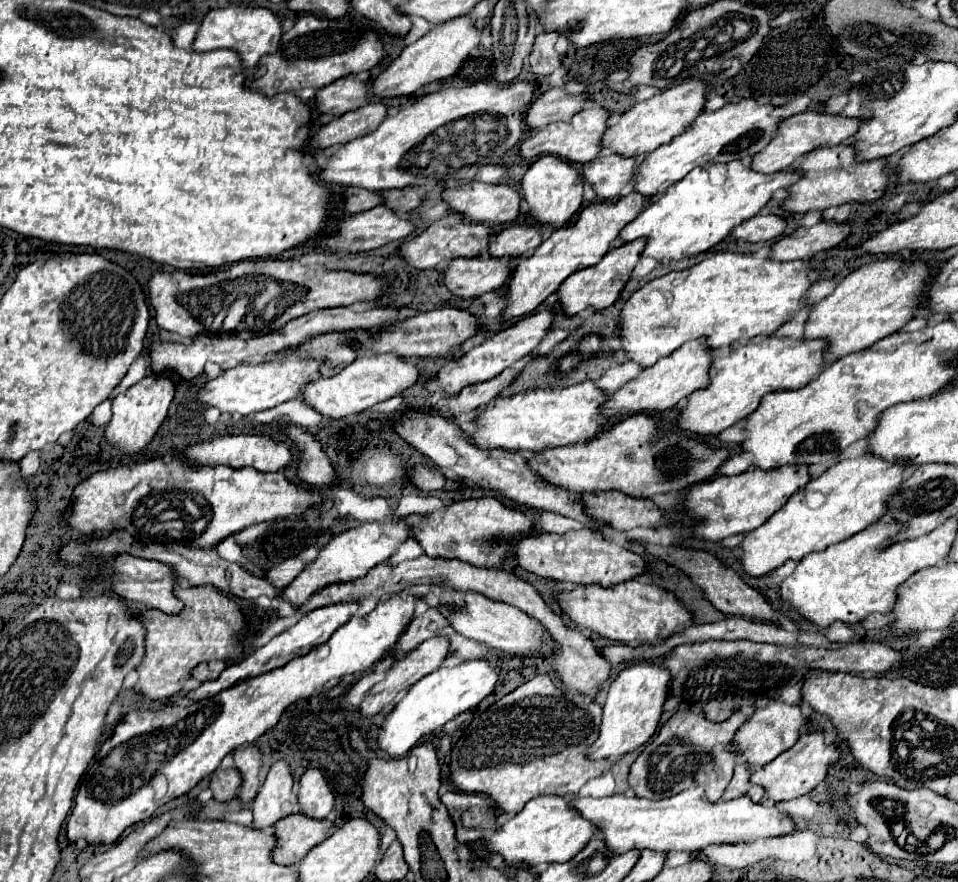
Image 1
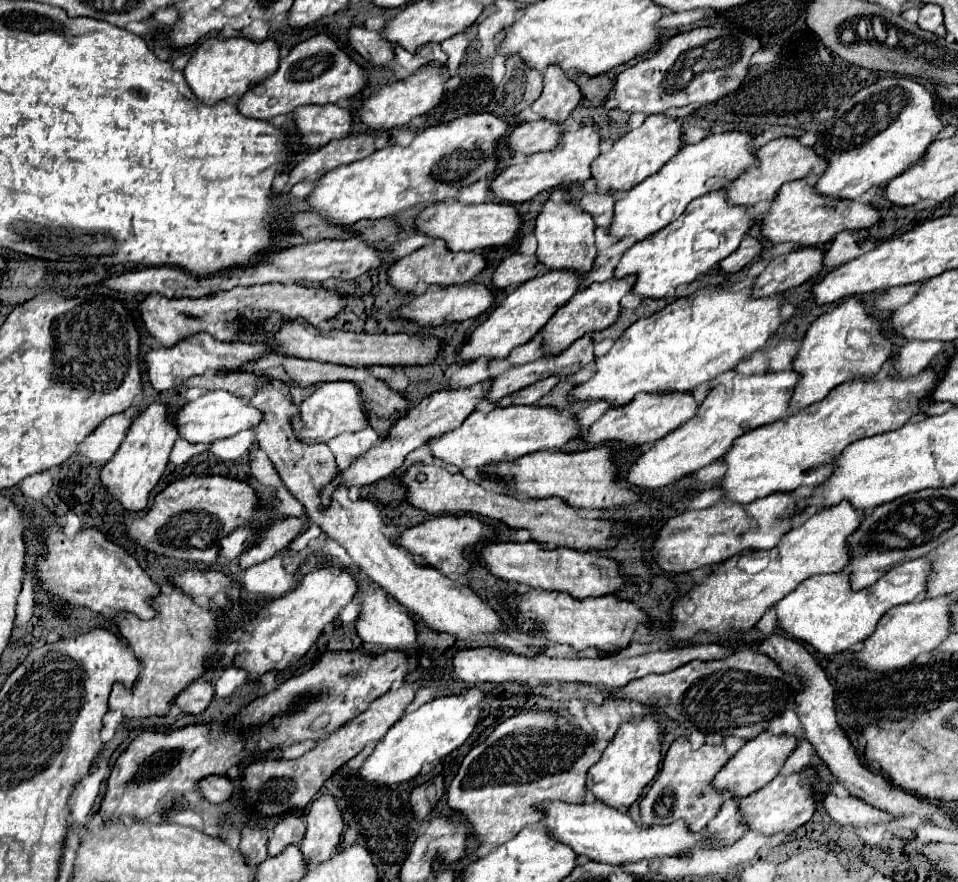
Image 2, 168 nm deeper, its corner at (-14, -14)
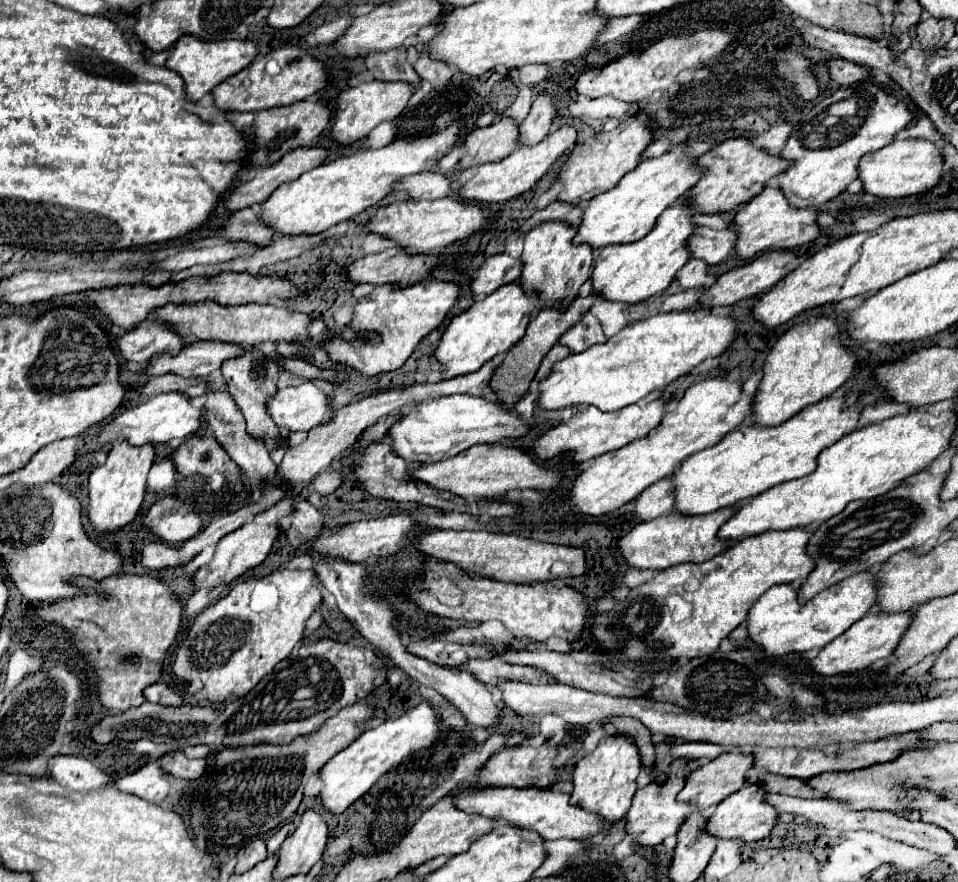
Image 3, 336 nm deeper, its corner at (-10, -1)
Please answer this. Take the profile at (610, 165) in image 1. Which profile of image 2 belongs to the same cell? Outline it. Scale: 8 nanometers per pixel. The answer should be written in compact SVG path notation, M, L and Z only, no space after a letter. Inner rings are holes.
M588 192L578 200L578 206L588 212L594 220L596 228L608 228L610 220L614 216L614 194L598 194L598 192Z

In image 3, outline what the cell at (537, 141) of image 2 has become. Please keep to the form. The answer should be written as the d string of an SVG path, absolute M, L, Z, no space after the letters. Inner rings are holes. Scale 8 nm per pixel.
M508 117L500 119L498 123L492 123L490 127L474 129L466 135L466 155L460 161L460 169L468 169L472 165L498 161L510 155L520 143L518 143L518 123Z

